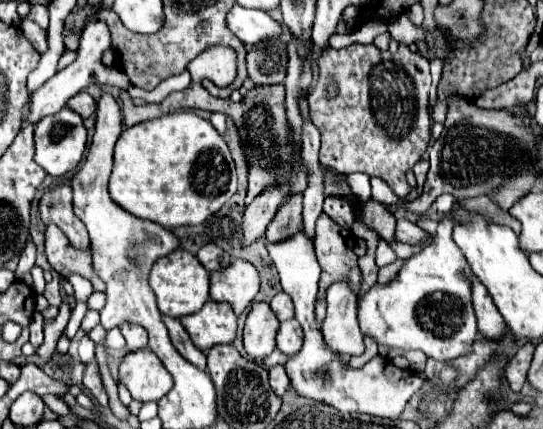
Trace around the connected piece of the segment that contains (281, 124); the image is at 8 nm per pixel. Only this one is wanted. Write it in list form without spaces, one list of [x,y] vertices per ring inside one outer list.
[[[194,81],[184,91],[170,93],[162,103],[156,103],[156,105],[146,103],[142,107],[136,107],[132,103],[132,99],[128,97],[128,91],[120,91],[120,97],[124,103],[122,111],[124,111],[124,119],[126,119],[128,127],[142,123],[142,121],[148,121],[148,119],[164,117],[164,115],[174,113],[178,109],[204,109],[204,111],[220,111],[220,113],[228,115],[238,129],[242,149],[246,155],[246,163],[248,163],[246,205],[250,205],[252,199],[258,197],[260,193],[264,193],[270,185],[288,185],[288,195],[304,193],[304,189],[308,187],[308,169],[302,163],[300,151],[296,151],[296,147],[290,139],[290,125],[288,125],[286,111],[284,111],[284,85],[254,87],[252,91],[248,91],[248,95],[240,103],[232,103],[230,99],[212,97],[208,91],[202,89],[202,85],[198,81]]]

